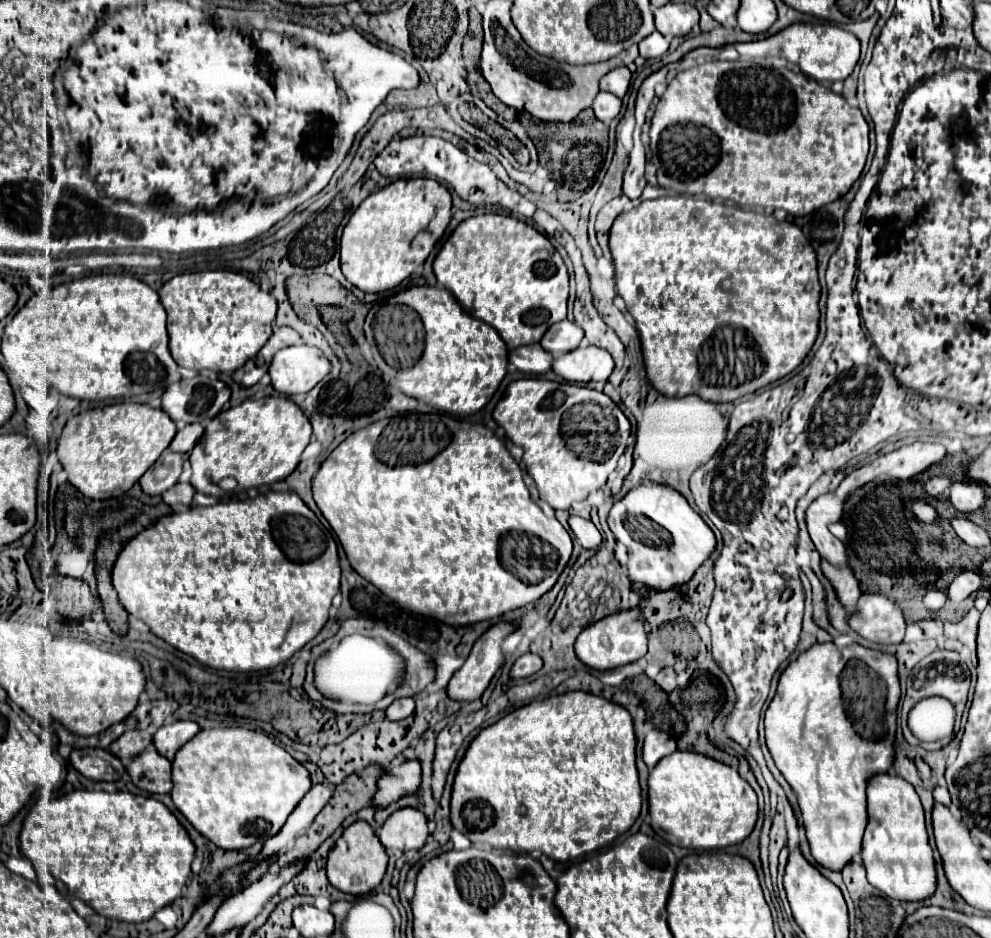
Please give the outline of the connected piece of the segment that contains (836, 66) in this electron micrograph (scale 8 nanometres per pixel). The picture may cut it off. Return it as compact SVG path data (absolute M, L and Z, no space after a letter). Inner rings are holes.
M794 24L794 26L788 26L788 28L780 30L778 34L768 36L764 40L734 44L734 48L742 56L786 58L788 62L800 66L800 70L806 76L814 78L816 82L824 82L824 84L832 84L836 80L846 80L852 74L852 70L860 58L858 38L846 30L842 30L838 26L830 26L830 24Z

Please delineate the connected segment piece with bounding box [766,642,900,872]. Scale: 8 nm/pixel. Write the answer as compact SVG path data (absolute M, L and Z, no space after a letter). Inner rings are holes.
M816 644L808 652L800 654L788 668L782 672L776 696L766 710L766 746L774 758L776 768L782 772L786 782L792 786L798 796L798 806L804 820L806 838L810 842L810 852L818 866L842 872L844 866L852 862L852 858L862 850L862 834L868 822L866 814L866 784L874 774L890 772L896 760L894 740L896 740L896 708L900 702L900 680L898 680L898 662L892 654L882 654L878 650L864 648L860 644L838 648L836 644ZM850 658L862 660L870 670L878 674L878 678L886 686L884 696L884 728L882 738L864 738L856 732L850 718L844 714L842 688L838 682L840 672L846 668Z

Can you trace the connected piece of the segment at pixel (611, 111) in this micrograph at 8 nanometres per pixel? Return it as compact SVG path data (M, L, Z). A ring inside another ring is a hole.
M600 92L600 94L596 96L592 108L594 108L594 114L596 114L596 118L598 118L600 122L610 124L610 122L618 116L618 112L620 112L620 108L622 108L622 102L620 102L618 96L614 96L614 94L610 94L610 92Z

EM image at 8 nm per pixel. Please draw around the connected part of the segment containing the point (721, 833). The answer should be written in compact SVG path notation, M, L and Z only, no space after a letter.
M674 752L662 758L648 778L652 828L670 844L690 850L720 850L740 844L758 820L758 798L738 770L696 754Z

